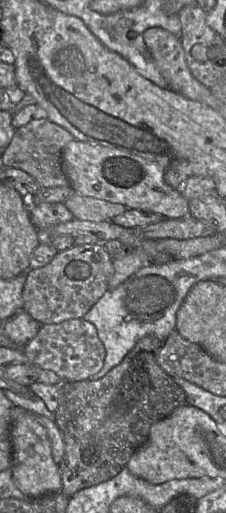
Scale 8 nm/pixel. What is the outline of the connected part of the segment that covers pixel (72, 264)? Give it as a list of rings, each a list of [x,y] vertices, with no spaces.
[[[102,242],[75,244],[58,251],[48,264],[30,268],[25,273],[23,310],[40,324],[83,318],[109,289],[108,281],[113,273],[112,260]]]

